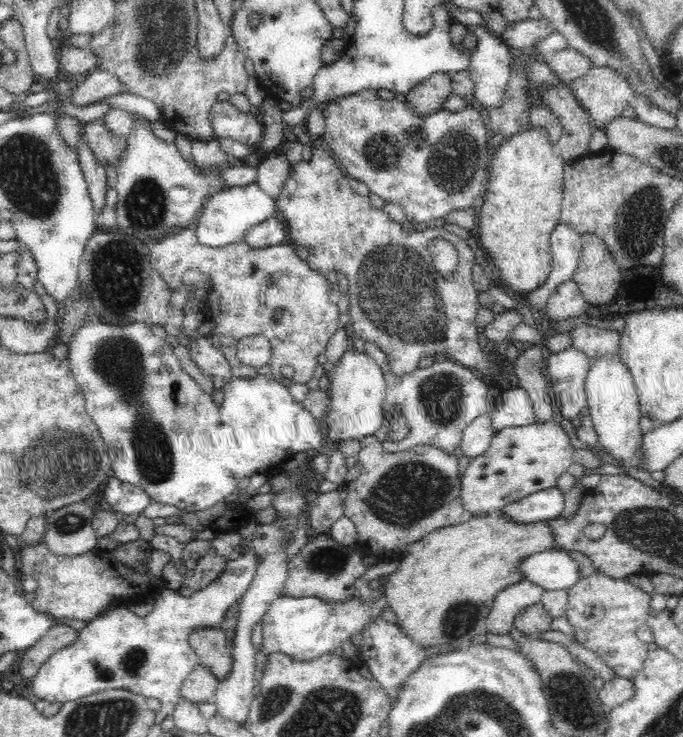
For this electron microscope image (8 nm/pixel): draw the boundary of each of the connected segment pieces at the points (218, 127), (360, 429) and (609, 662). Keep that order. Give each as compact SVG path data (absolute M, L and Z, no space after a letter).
M217 99L210 108L211 130L215 138L231 138L249 147L263 138L262 124L258 122L259 112L244 113L229 100Z
M350 347L328 375L331 381L330 410L326 415L328 437L326 441L337 444L340 440L360 440L372 436L386 420L383 402L387 393L381 366L368 354Z
M596 570L567 590L566 617L575 630L575 640L596 655L615 673L632 679L643 668L648 643L639 639L638 626L646 623L652 595L622 578L610 578Z

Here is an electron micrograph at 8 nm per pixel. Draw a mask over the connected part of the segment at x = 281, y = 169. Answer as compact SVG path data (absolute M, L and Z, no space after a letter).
M277 149L256 166L257 184L272 199L279 196L279 193L282 193L283 185L289 176L289 164L287 156L280 149Z

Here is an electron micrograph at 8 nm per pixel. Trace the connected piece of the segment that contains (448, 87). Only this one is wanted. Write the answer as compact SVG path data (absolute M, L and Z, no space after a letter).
M436 72L414 88L410 88L406 101L413 106L416 114L430 116L432 112L442 108L442 104L452 93L452 79L449 73Z

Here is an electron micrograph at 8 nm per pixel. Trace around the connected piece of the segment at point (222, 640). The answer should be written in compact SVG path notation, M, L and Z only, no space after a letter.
M203 628L189 636L190 646L201 658L201 664L207 667L220 681L232 670L232 650L220 628Z

